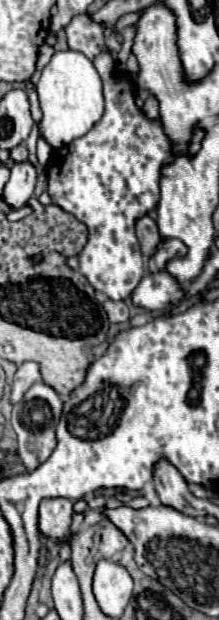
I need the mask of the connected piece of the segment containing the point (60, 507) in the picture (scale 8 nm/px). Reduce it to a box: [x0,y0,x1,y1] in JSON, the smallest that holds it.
[39,499,73,541]

